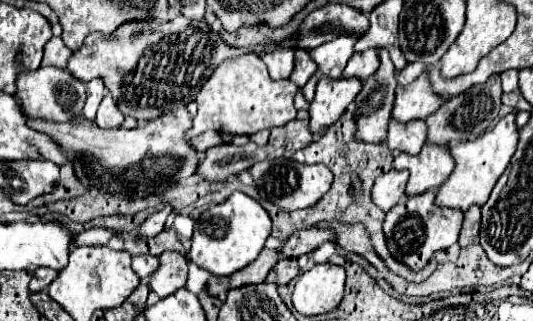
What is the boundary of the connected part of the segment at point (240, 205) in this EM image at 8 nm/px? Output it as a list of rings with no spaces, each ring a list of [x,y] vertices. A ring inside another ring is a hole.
[[[235,191],[227,201],[207,209],[199,217],[191,239],[193,243],[189,249],[189,261],[199,265],[201,269],[211,271],[213,275],[219,277],[231,275],[249,265],[251,261],[255,261],[255,257],[265,247],[269,235],[271,235],[271,217],[267,209],[257,199],[241,191]]]

